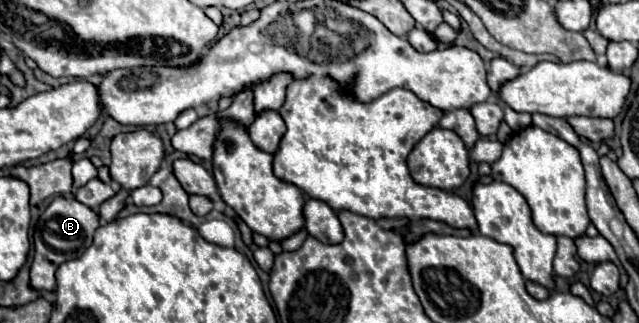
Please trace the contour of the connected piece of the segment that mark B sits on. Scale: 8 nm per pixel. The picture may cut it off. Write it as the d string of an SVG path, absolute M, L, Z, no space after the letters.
M56 197L48 205L48 209L40 215L36 231L34 231L34 261L32 261L32 267L30 267L32 287L38 289L38 291L42 291L42 289L44 291L54 291L56 289L54 271L64 261L78 259L92 245L94 231L98 229L98 225L100 225L98 213L92 211L90 207L78 203L74 197L70 197L70 199Z

